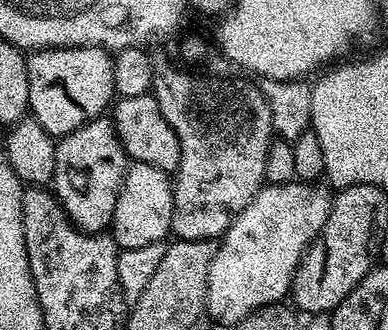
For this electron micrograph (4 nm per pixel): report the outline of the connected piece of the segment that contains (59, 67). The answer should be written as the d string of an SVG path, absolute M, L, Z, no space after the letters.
M101 46L35 50L27 57L26 67L29 113L55 139L71 134L94 118L103 117L115 101L114 60L111 51Z

